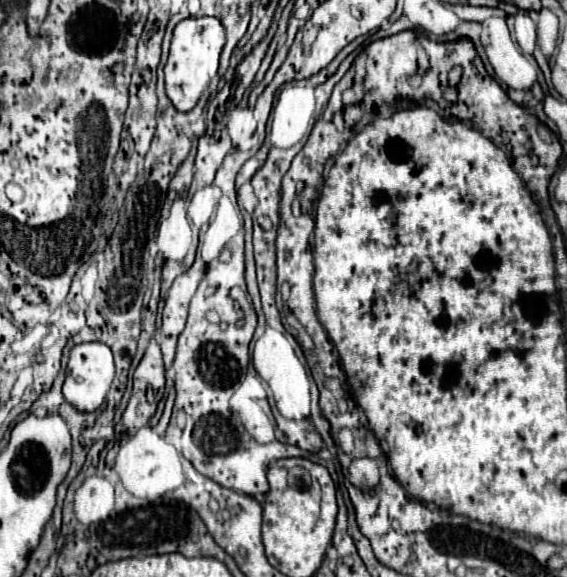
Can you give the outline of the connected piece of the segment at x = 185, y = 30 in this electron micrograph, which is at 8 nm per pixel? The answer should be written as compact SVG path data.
M218 17L182 19L174 27L174 37L172 37L170 55L168 55L164 73L166 73L166 95L170 97L172 105L178 111L190 111L198 103L202 91L208 87L210 79L218 71L220 51L224 43L226 43L226 33Z

